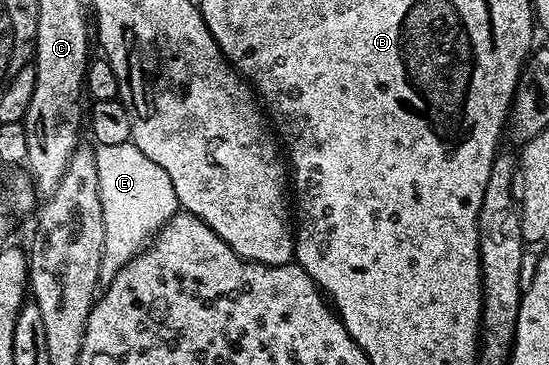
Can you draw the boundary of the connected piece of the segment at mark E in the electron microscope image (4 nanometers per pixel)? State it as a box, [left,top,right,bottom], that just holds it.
[94,141,180,283]

